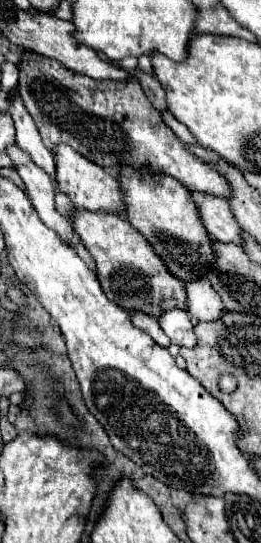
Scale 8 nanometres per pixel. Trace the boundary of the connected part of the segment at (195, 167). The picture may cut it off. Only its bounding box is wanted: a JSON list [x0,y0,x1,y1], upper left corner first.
[19,55,229,197]

